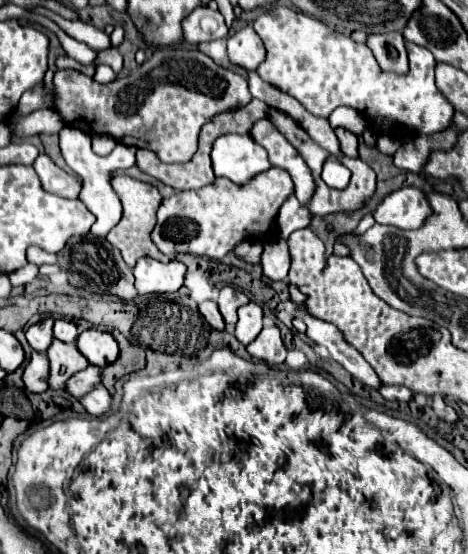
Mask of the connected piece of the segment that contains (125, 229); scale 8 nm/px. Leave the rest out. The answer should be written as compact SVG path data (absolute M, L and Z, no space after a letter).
M114 175L114 177L112 177L112 187L114 187L114 191L118 193L118 197L120 197L120 201L122 201L122 205L124 205L124 215L122 215L120 223L108 233L106 239L108 239L112 245L116 245L116 247L120 249L120 253L122 253L126 265L128 265L128 267L134 267L140 257L152 257L152 259L156 259L156 261L160 261L160 263L170 261L170 259L168 259L166 255L162 255L162 253L156 249L156 245L150 241L150 231L152 231L152 227L156 225L156 211L158 211L160 201L162 201L158 189L152 187L152 185L148 185L148 183L142 183L142 181L138 181L138 179L132 179L132 177L128 177L128 175Z

